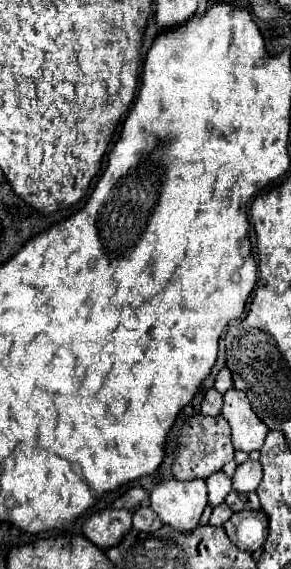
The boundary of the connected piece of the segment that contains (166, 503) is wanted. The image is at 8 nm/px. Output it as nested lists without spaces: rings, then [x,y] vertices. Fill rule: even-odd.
[[[167,479],[149,493],[149,507],[159,515],[165,525],[175,527],[175,531],[195,529],[205,505],[207,487],[203,479]]]

